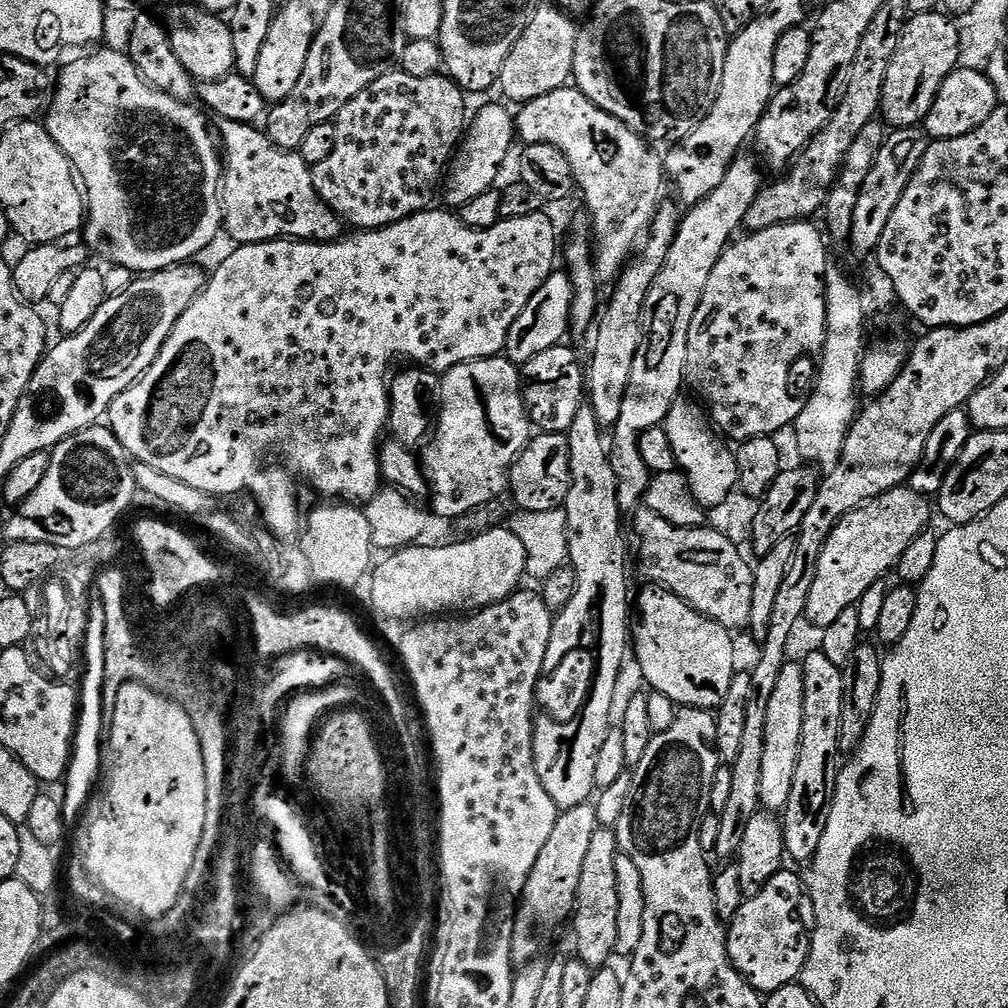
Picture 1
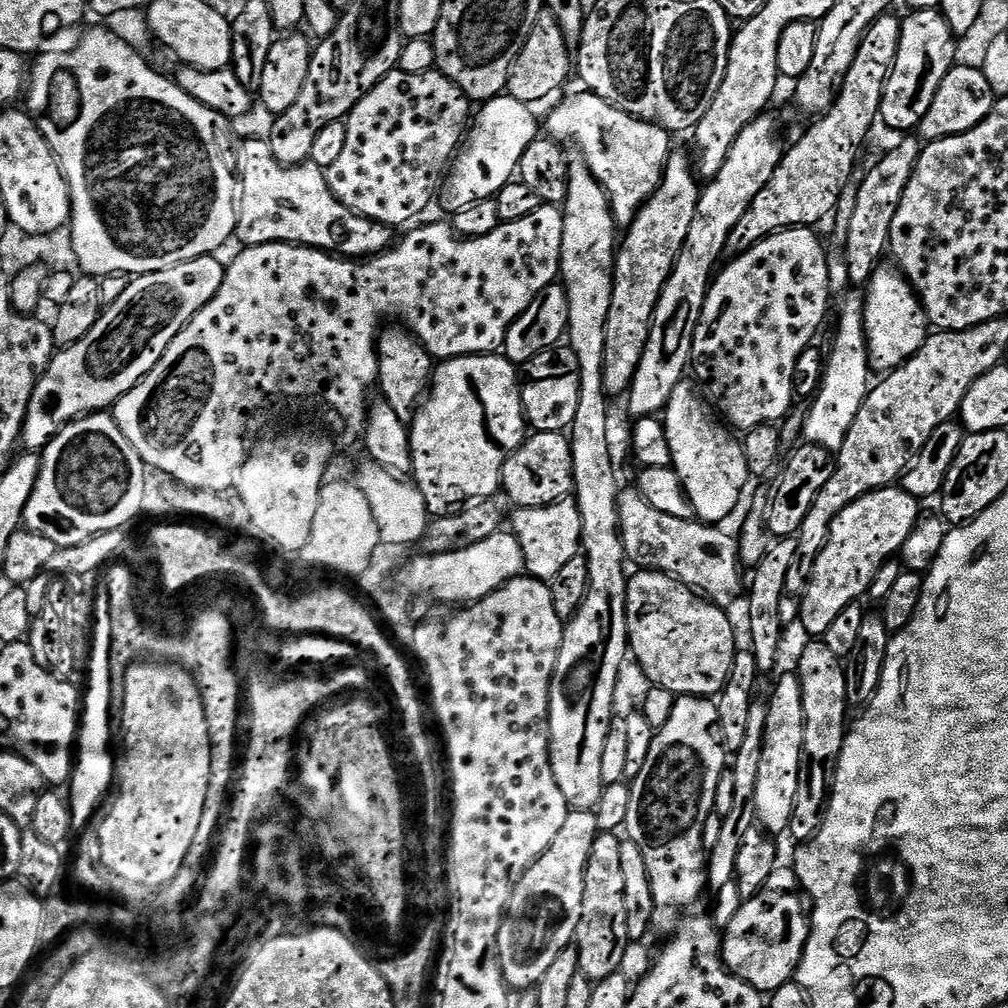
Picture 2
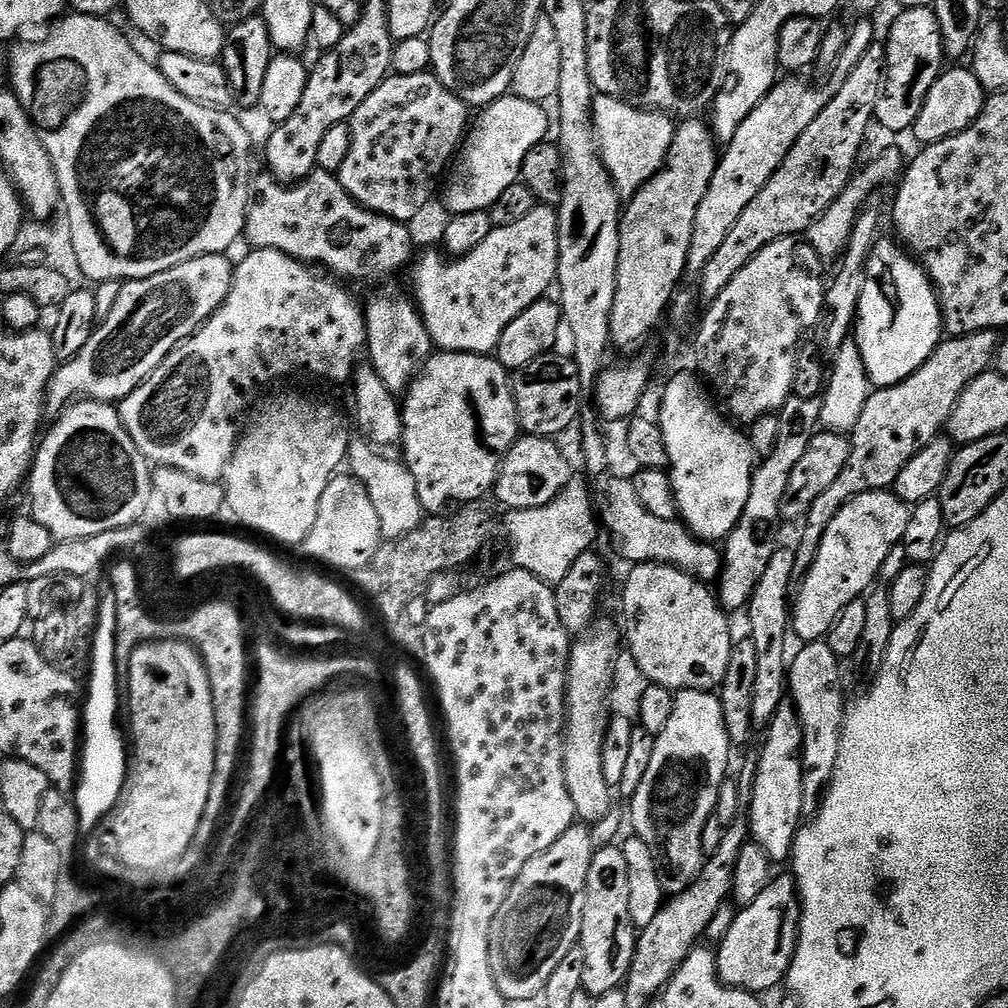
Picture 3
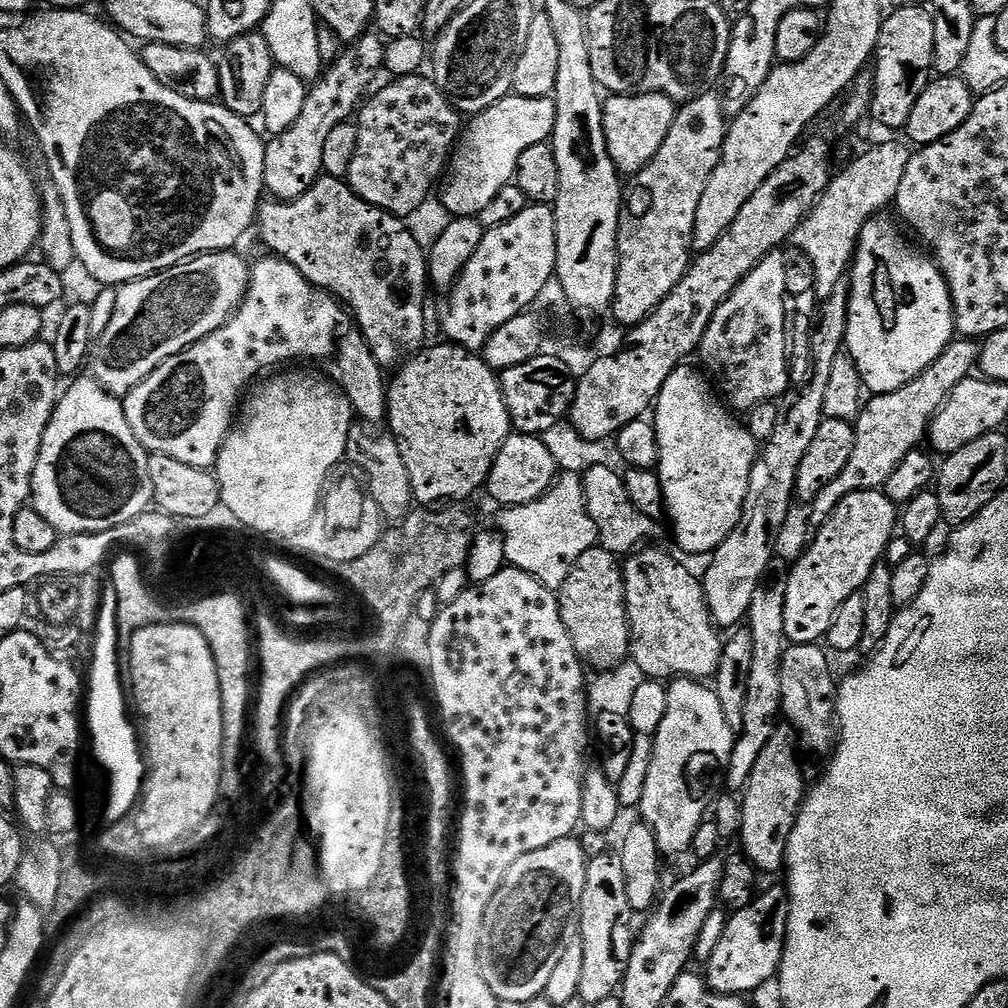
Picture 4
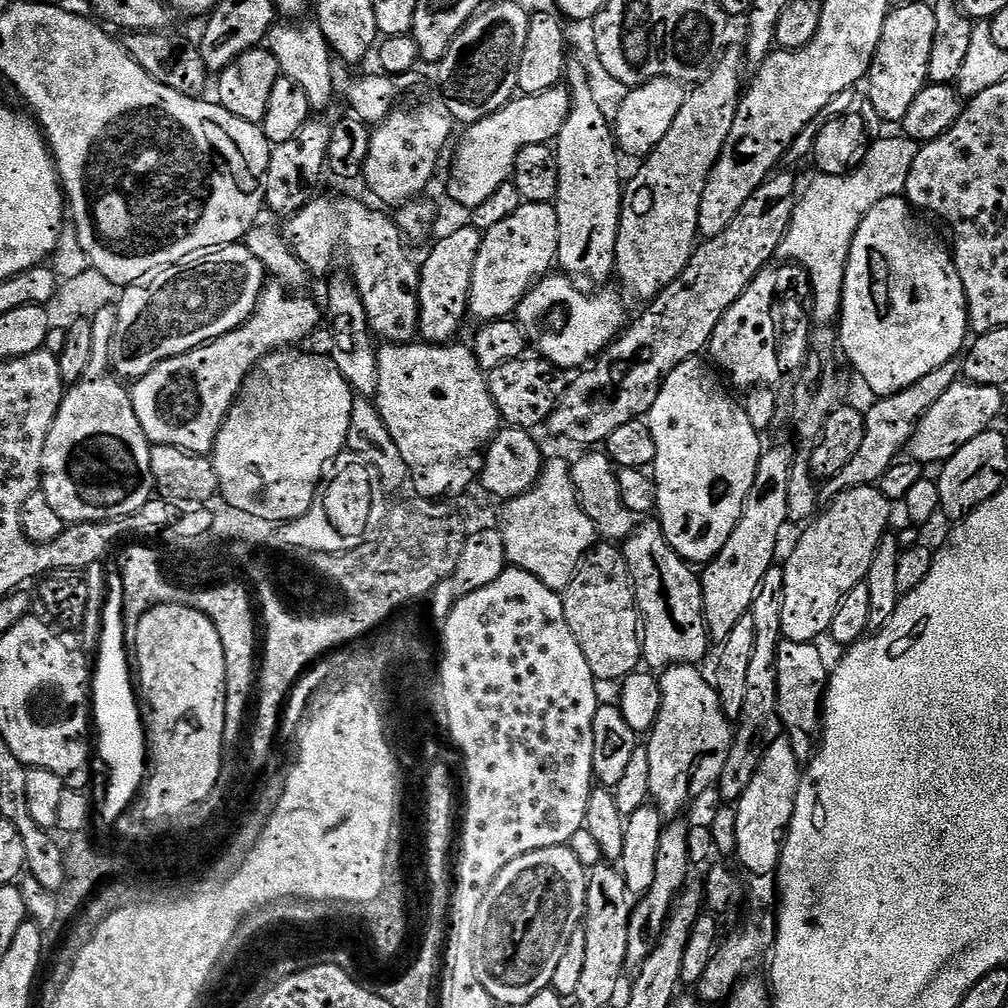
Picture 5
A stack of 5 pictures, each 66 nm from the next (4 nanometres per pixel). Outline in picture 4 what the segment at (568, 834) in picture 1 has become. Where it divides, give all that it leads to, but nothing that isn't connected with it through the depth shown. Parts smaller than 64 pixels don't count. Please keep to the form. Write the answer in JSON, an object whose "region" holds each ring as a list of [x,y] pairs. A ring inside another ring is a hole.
{"region":[[[579,839],[555,840],[550,846],[522,854],[504,876],[498,894],[482,918],[478,966],[497,1001],[527,1005],[547,990],[550,974],[566,946],[580,934],[582,890],[586,886],[586,857]]]}

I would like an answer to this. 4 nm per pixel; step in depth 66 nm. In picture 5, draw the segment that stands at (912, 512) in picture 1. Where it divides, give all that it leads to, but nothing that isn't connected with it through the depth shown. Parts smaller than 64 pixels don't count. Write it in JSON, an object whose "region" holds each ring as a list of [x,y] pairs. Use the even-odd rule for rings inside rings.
{"region":[[[865,486],[839,492],[827,507],[805,527],[809,528],[801,534],[788,561],[782,564],[784,597],[780,634],[790,642],[811,644],[827,633],[842,598],[854,586],[864,583],[880,540],[889,531],[888,519],[894,504],[880,493],[879,487]]]}

